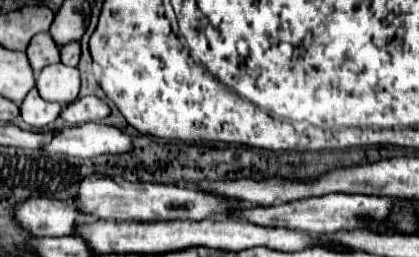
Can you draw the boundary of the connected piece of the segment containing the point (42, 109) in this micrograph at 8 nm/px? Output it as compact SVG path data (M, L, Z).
M33 87L25 101L21 103L21 117L27 125L35 127L35 129L45 129L49 127L61 113L61 105L59 103L51 103L39 97L37 89Z

